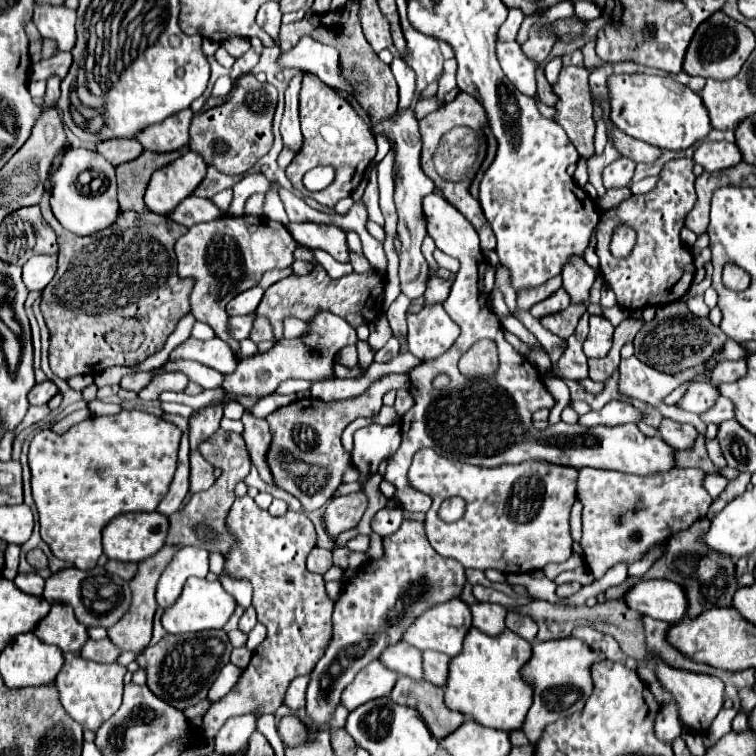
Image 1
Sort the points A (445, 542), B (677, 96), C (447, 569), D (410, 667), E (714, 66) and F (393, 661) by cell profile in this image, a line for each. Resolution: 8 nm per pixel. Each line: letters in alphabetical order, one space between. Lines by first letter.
A
B
C
D F
E

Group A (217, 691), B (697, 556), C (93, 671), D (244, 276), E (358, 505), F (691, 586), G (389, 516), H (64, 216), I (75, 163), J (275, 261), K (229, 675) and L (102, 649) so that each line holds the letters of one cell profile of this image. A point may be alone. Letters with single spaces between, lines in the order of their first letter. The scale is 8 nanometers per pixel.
A K
B F
C
D J
E
G
H I
L

